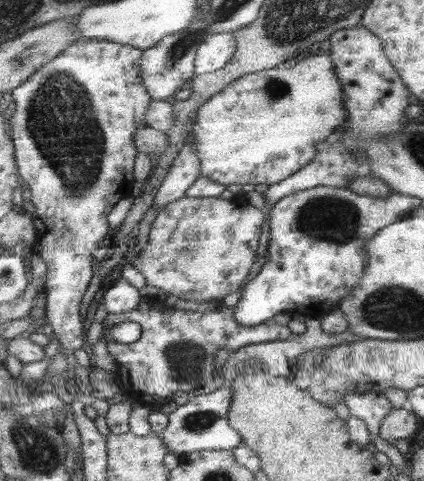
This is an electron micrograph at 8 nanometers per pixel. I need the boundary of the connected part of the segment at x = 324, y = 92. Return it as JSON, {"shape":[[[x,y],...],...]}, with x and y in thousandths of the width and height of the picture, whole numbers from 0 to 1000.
{"shape":[[[741,104],[722,112],[715,123],[700,125],[700,131],[686,141],[656,139],[630,143],[561,162],[550,175],[531,181],[521,191],[505,198],[505,202],[483,210],[483,216],[469,227],[462,260],[455,264],[458,279],[453,279],[453,285],[455,295],[469,310],[476,368],[495,368],[502,376],[533,387],[545,383],[561,383],[566,387],[580,383],[597,383],[599,387],[627,383],[627,387],[642,387],[672,376],[679,368],[703,360],[703,356],[717,351],[729,339],[736,339],[757,310],[755,301],[778,291],[785,277],[795,272],[795,266],[818,256],[818,218],[814,216],[814,206],[818,206],[814,181],[800,162],[795,135],[778,106]]]}

